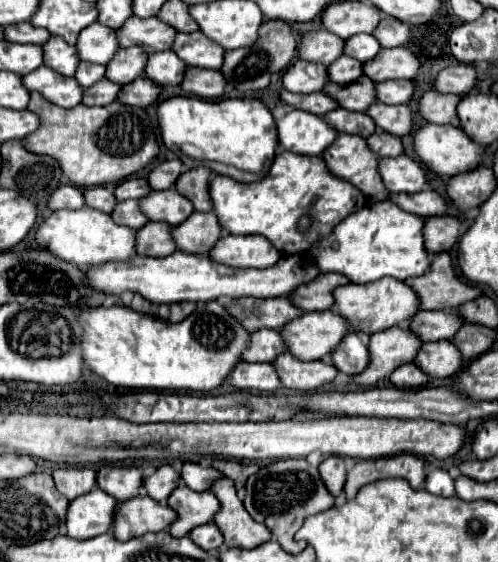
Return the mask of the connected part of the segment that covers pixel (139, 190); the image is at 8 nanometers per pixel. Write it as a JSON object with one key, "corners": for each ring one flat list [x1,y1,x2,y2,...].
{"corners":[[128,178,126,182,122,182,118,188,116,188,116,198,122,202,122,200,130,200,130,198,146,198,148,194,152,192,150,184,146,178]]}

